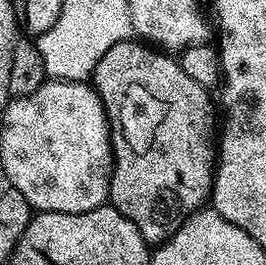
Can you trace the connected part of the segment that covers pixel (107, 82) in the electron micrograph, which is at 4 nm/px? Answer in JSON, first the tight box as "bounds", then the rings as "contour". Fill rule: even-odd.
{"bounds":[93,38,217,246],"contour":[[[128,38],[117,42],[117,46],[109,46],[105,54],[101,54],[101,62],[97,62],[93,73],[93,87],[101,98],[104,108],[114,110],[119,108],[119,113],[114,113],[110,121],[111,126],[111,150],[113,153],[113,163],[111,166],[111,195],[109,197],[110,207],[118,210],[141,234],[141,238],[148,246],[158,246],[163,241],[168,240],[194,212],[200,211],[208,203],[211,189],[215,186],[215,166],[217,163],[217,108],[211,105],[212,93],[203,88],[179,65],[178,59],[172,58],[162,50],[156,50],[146,43],[135,38]]]}

